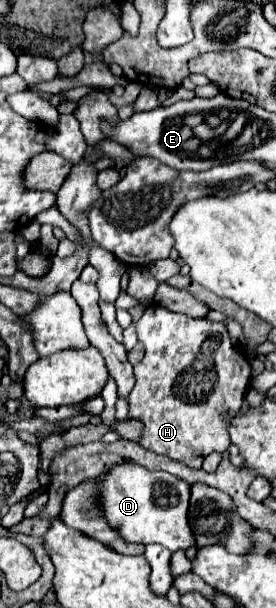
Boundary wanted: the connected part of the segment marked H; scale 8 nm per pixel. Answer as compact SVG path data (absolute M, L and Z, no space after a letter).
M151 304L135 324L135 332L145 346L145 356L135 366L137 384L129 394L127 416L143 424L137 442L189 468L201 468L203 458L211 452L227 452L231 444L227 422L243 404L251 366L233 346L225 324L193 320Z

